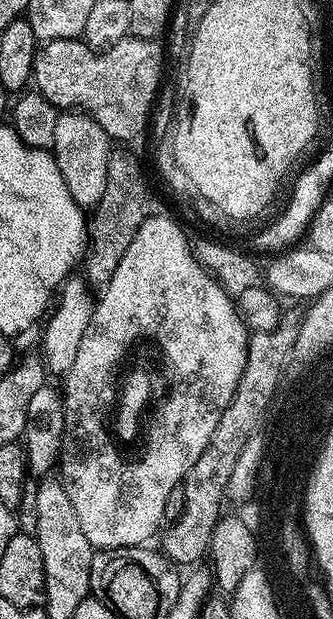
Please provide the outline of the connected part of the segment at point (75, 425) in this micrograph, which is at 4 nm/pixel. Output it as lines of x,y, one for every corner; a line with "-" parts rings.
148,214
147,219
137,229
133,241
129,241
129,249
125,249
125,257
121,257
121,265
117,265
117,273
102,288
100,297
94,304
91,320
85,329
85,337
81,337
81,345
73,348
75,355
71,359
71,368
67,371
67,384
61,387
64,405
63,447
60,449
57,475
63,484
65,493
69,493
69,502
73,504
73,513
77,513
77,521
81,521
81,529
85,537
89,537
92,548
108,547
142,547
147,538
160,530
159,522
164,522
165,505
173,487
182,484
189,469
205,453
209,441
213,437
213,429
217,429
217,421
221,421
221,413
233,401
237,385
241,381
241,373
247,364
247,340
249,328
239,315
236,300
225,290
214,275
199,262
192,240
187,240
183,227
175,219
167,215

